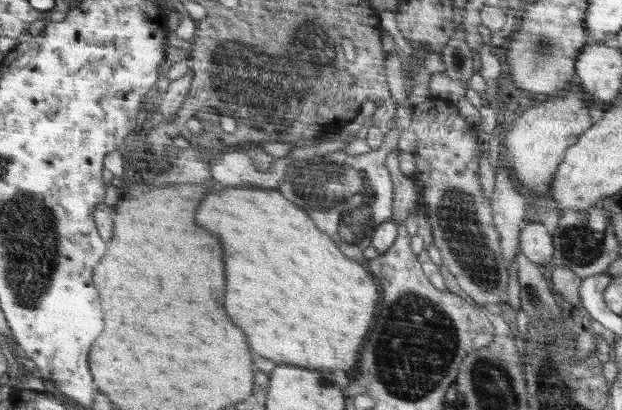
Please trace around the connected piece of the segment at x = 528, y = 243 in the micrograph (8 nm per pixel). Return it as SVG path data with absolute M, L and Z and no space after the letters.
M532 221L524 224L519 234L519 252L528 260L543 265L553 260L553 242L548 229Z

